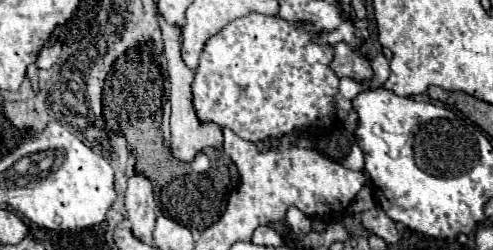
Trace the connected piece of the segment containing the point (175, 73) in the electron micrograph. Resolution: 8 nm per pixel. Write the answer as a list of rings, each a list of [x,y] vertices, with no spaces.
[[[162,16],[158,18],[160,28],[162,28],[162,40],[164,40],[164,56],[168,60],[168,80],[170,80],[170,104],[172,104],[172,116],[170,116],[170,128],[172,128],[172,138],[170,138],[170,148],[174,152],[174,158],[182,160],[182,162],[192,162],[194,156],[202,150],[202,148],[222,148],[222,128],[214,122],[204,122],[196,116],[194,104],[192,104],[192,82],[194,82],[194,70],[190,70],[182,56],[180,56],[180,36],[182,36],[182,28],[176,24],[168,24]]]

